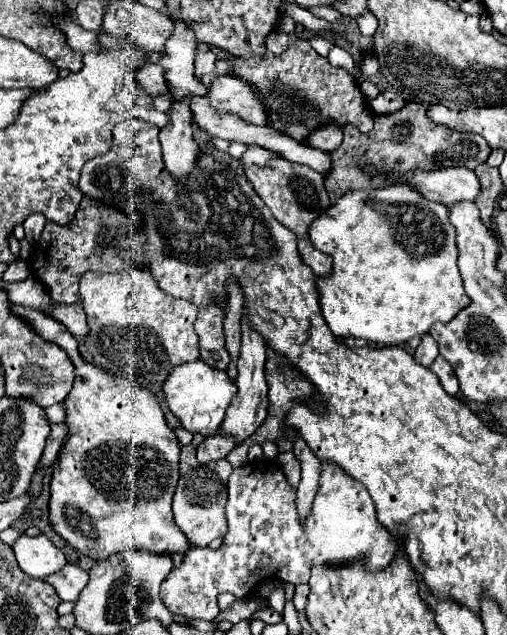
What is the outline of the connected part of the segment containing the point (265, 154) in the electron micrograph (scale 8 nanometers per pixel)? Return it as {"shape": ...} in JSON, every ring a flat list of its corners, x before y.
{"shape":[[247,145,247,151,241,157,241,165,245,169,251,167,251,165,263,167,263,165,267,165,267,161,271,161,275,157,279,157,279,153,271,153,269,149,261,149,259,145]]}

